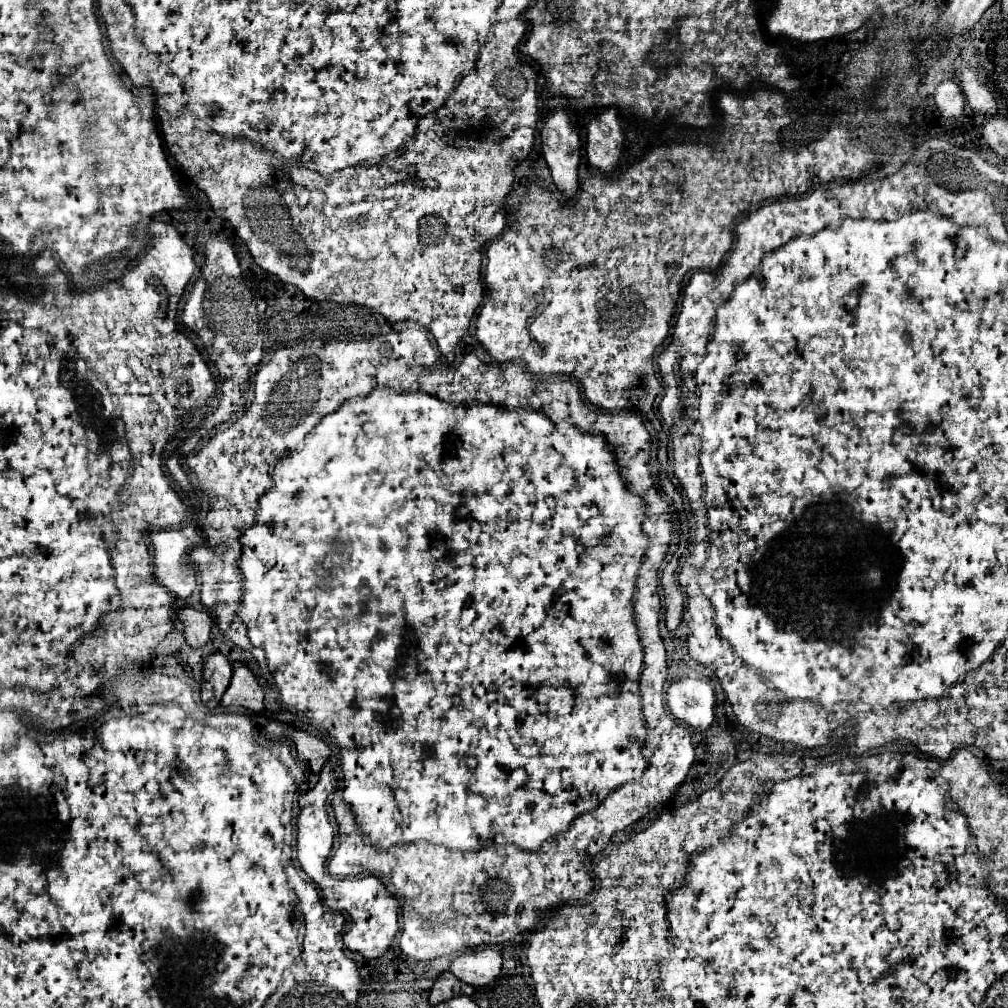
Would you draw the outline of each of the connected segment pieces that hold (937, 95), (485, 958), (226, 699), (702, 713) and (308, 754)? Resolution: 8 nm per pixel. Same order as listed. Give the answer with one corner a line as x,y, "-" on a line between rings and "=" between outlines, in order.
949,79
941,81
933,93
933,99
935,99
935,105
943,117
955,119
963,113
965,97
963,97
963,93
955,81
949,81
=
481,949
477,953
465,953
451,965
451,973
473,987
483,987
495,981
501,971
501,955
493,949
=
233,663
233,677
229,683
229,689
225,691
221,705
229,707
245,707
245,709
253,709
255,713
263,711
263,691
257,683
257,679
253,677
253,673
241,665
241,663
=
681,677
673,681
667,689
667,705
679,721
695,729
704,731
713,723
715,695
705,679
=
291,731
291,739
297,747
297,759
305,761
313,773
319,773
329,759
329,747
307,731

